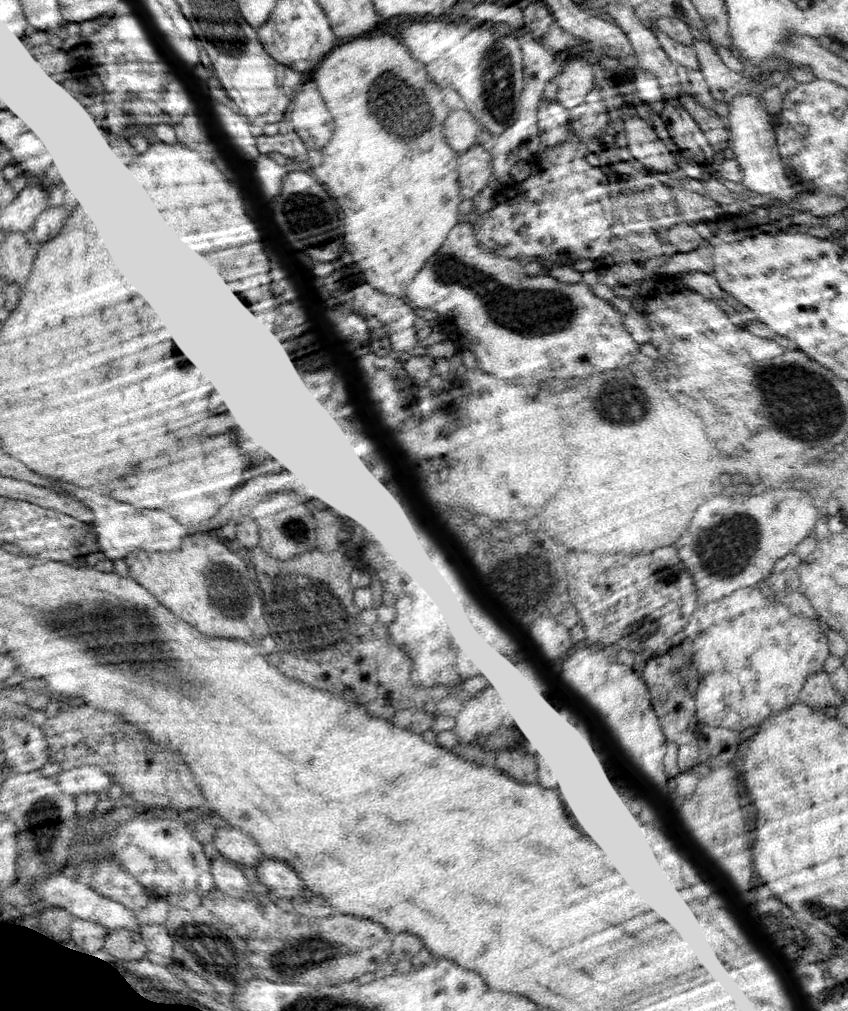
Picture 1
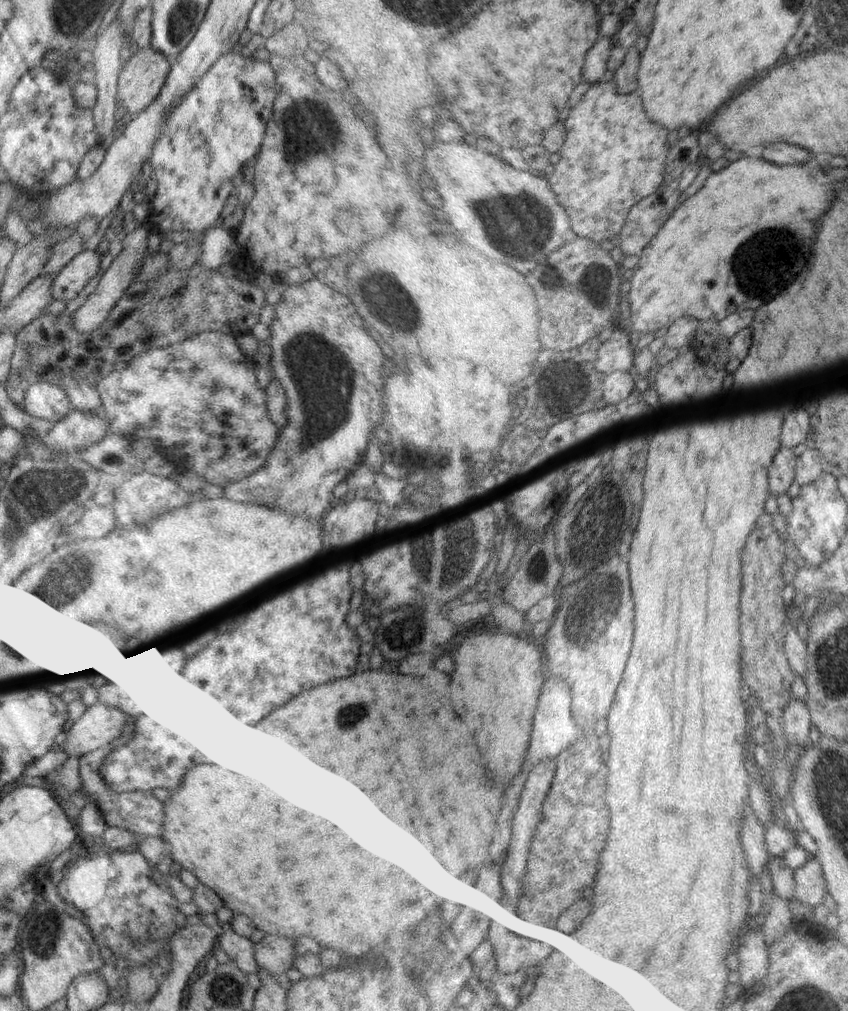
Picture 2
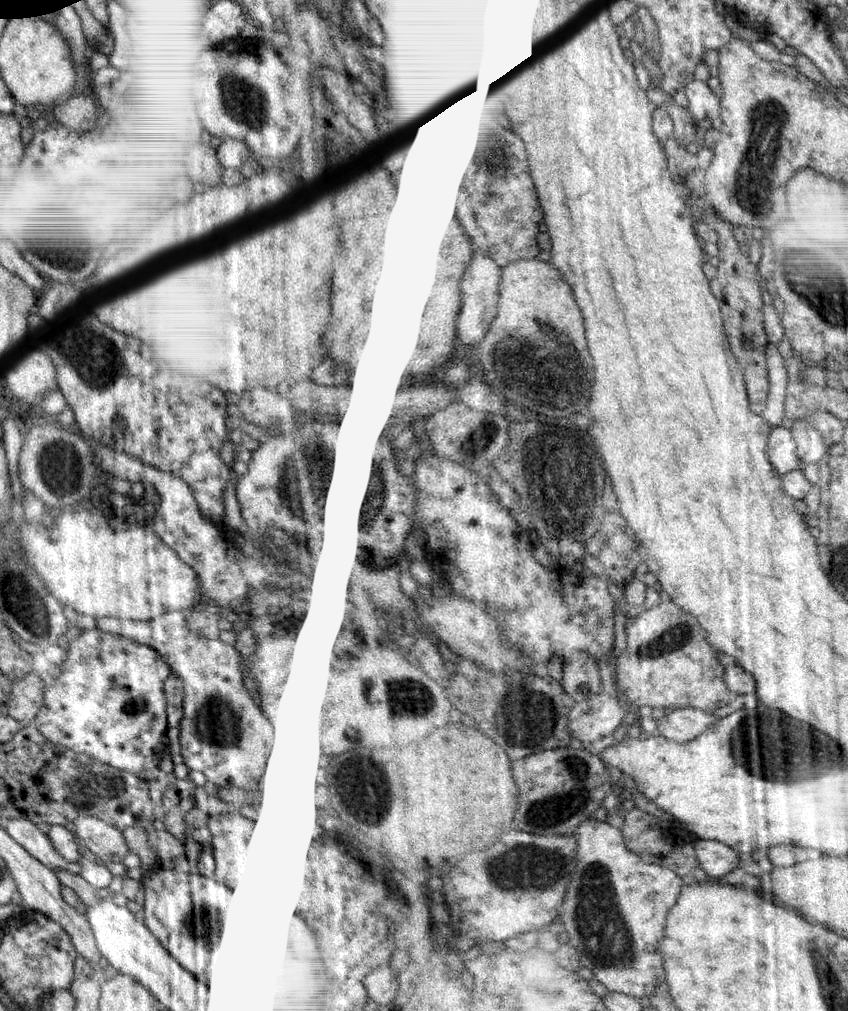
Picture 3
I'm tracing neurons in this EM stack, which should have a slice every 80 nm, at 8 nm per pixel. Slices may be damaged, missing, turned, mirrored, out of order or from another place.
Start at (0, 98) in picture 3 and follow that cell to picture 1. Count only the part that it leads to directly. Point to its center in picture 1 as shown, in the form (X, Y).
(40, 6)

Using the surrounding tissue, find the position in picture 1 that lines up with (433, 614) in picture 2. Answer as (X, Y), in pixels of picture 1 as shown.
(314, 377)

